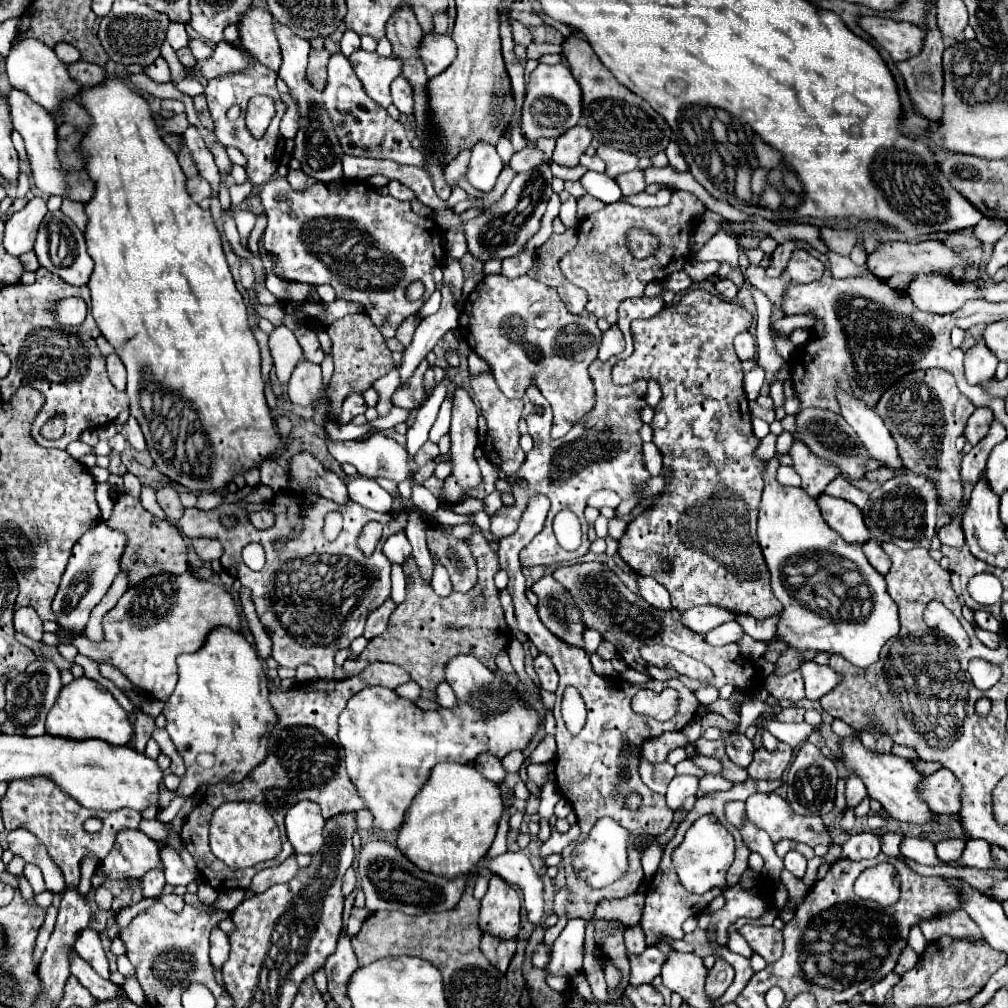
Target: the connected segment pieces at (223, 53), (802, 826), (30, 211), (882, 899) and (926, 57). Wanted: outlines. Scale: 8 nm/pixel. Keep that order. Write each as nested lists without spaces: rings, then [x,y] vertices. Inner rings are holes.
[[[219,44],[215,46],[213,54],[205,60],[197,60],[193,66],[185,68],[187,76],[195,74],[195,76],[203,76],[207,80],[215,78],[215,76],[223,76],[229,72],[241,72],[247,68],[247,64],[251,64],[251,60],[255,60],[247,50],[239,50],[231,44]]]
[[[775,792],[773,794],[753,794],[753,796],[749,796],[747,798],[747,818],[755,826],[765,830],[775,844],[783,838],[789,838],[789,840],[795,840],[795,842],[803,842],[811,848],[815,848],[817,844],[831,846],[831,836],[829,836],[829,832],[827,832],[827,828],[821,820],[821,816],[799,816],[799,814],[795,814],[791,810],[791,806],[787,804],[787,800],[783,800]]]
[[[35,196],[35,198],[29,200],[29,204],[21,212],[15,212],[7,220],[5,250],[11,256],[21,256],[21,254],[33,250],[37,230],[39,230],[39,224],[41,224],[45,214],[47,214],[45,200]]]
[[[877,864],[867,868],[855,882],[855,894],[883,906],[899,900],[899,880],[893,864]]]
[[[931,14],[929,18],[929,28],[927,34],[925,34],[925,46],[923,46],[923,52],[915,58],[909,58],[905,62],[899,62],[899,72],[903,74],[905,78],[905,84],[907,84],[907,90],[909,90],[909,96],[915,104],[915,108],[927,116],[927,120],[931,120],[933,124],[939,124],[941,118],[943,118],[943,104],[941,104],[941,96],[943,96],[943,68],[941,68],[941,56],[943,56],[943,40],[941,40],[941,32],[935,24],[935,16]]]

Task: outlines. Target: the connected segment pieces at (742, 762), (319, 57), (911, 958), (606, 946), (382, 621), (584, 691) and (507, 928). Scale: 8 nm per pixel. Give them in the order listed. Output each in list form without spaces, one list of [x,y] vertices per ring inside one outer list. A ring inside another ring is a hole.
[[[735,732],[735,734],[727,740],[725,750],[727,750],[727,756],[729,756],[731,762],[735,762],[735,764],[741,766],[741,768],[747,768],[747,766],[751,764],[751,760],[753,760],[755,746],[753,746],[753,742],[751,742],[745,734]]]
[[[311,48],[309,54],[309,66],[307,66],[307,80],[315,86],[315,90],[323,90],[327,84],[327,60],[329,60],[329,50],[315,50]]]
[[[907,946],[903,952],[901,952],[901,958],[899,958],[899,962],[897,962],[897,966],[895,966],[895,974],[905,974],[907,970],[911,970],[915,964],[917,964],[917,960],[919,960],[919,956],[911,950],[911,946]]]
[[[599,920],[599,922],[595,922],[595,942],[597,942],[597,946],[603,946],[603,954],[607,958],[611,958],[615,968],[621,972],[621,982],[619,982],[617,988],[607,990],[609,998],[605,1000],[605,1004],[621,998],[621,992],[629,984],[629,954],[627,954],[625,944],[623,944],[623,930],[625,930],[625,926],[619,920]]]
[[[387,600],[383,606],[379,606],[375,612],[371,612],[369,618],[367,618],[367,626],[365,626],[365,634],[363,636],[367,640],[371,640],[371,638],[383,634],[387,630],[387,622],[389,622],[389,616],[391,616],[393,610],[395,610],[395,602]]]
[[[535,494],[530,497],[527,509],[522,514],[517,532],[513,536],[501,538],[499,540],[499,566],[501,570],[505,570],[509,574],[509,584],[507,590],[513,598],[513,606],[515,606],[515,618],[517,618],[517,628],[519,632],[523,632],[541,654],[547,654],[551,658],[551,662],[555,664],[557,672],[559,672],[559,688],[555,692],[557,700],[555,700],[555,710],[553,716],[557,720],[557,756],[555,756],[555,776],[557,776],[557,786],[561,790],[561,794],[571,802],[575,814],[577,814],[577,824],[581,828],[581,834],[575,842],[571,842],[571,846],[567,846],[561,856],[563,856],[563,866],[565,866],[565,874],[567,874],[567,890],[569,890],[569,906],[567,906],[567,918],[581,918],[585,920],[585,924],[589,924],[593,920],[595,914],[595,906],[601,900],[617,900],[617,898],[627,898],[631,894],[637,892],[639,884],[643,882],[643,868],[641,868],[641,854],[635,852],[631,846],[627,848],[629,854],[629,868],[625,872],[625,876],[621,876],[617,882],[613,882],[607,888],[601,890],[593,890],[589,888],[585,882],[581,882],[575,876],[575,870],[571,866],[571,852],[573,848],[583,842],[589,834],[589,830],[595,826],[595,822],[603,816],[613,818],[615,822],[619,822],[625,830],[629,830],[631,836],[637,836],[641,832],[647,834],[663,834],[671,822],[673,822],[673,812],[667,808],[665,804],[665,796],[655,794],[653,790],[649,790],[641,778],[639,778],[639,758],[641,758],[641,746],[643,742],[657,738],[665,732],[679,732],[685,728],[685,724],[689,724],[695,718],[695,710],[699,706],[695,694],[691,690],[687,690],[683,684],[679,684],[679,708],[677,714],[667,720],[667,722],[657,722],[653,718],[635,714],[631,708],[631,700],[637,694],[637,690],[641,688],[649,688],[655,692],[661,692],[661,688],[665,688],[665,684],[653,680],[649,684],[631,684],[627,680],[621,678],[609,678],[605,680],[603,676],[597,676],[591,668],[589,656],[573,646],[567,646],[565,642],[561,642],[559,638],[551,636],[551,632],[541,624],[537,610],[529,604],[527,596],[525,596],[525,576],[521,574],[521,564],[519,564],[519,550],[525,548],[541,530],[545,524],[549,512],[549,500],[547,496]],[[567,686],[575,686],[577,692],[581,694],[581,698],[585,700],[585,708],[587,708],[587,720],[583,730],[577,736],[571,736],[569,730],[565,728],[565,722],[561,718],[561,698]],[[631,792],[641,796],[641,806],[637,810],[629,810],[625,804],[625,796],[629,796]]]
[[[493,876],[489,890],[481,900],[479,928],[495,938],[513,940],[520,929],[521,901],[519,894],[499,876]]]

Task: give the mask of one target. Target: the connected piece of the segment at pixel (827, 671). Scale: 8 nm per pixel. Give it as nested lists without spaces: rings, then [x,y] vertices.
[[[815,662],[801,664],[801,674],[805,678],[805,690],[809,700],[819,700],[841,682],[841,676],[831,666],[819,666]]]

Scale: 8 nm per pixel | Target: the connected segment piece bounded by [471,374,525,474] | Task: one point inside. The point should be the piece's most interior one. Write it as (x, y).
(501, 447)

